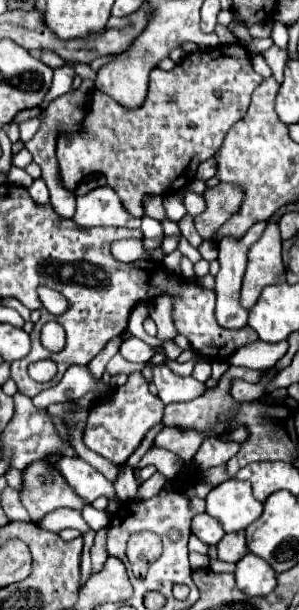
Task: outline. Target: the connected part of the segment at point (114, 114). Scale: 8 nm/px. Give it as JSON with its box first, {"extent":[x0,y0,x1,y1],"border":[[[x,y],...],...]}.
{"extent":[57,44,263,218],"border":[[[239,44],[217,46],[213,50],[197,50],[187,54],[173,70],[155,68],[149,78],[149,92],[145,102],[139,108],[125,108],[117,104],[113,96],[105,96],[103,92],[93,92],[89,110],[83,118],[83,126],[77,132],[63,132],[57,138],[57,160],[61,178],[67,188],[75,190],[75,186],[85,176],[103,174],[107,184],[119,192],[123,206],[131,216],[141,218],[143,206],[141,198],[145,194],[165,194],[173,180],[181,180],[181,188],[195,178],[195,170],[201,162],[209,160],[221,146],[227,130],[245,116],[253,90],[263,82],[253,66],[247,50]]]}

